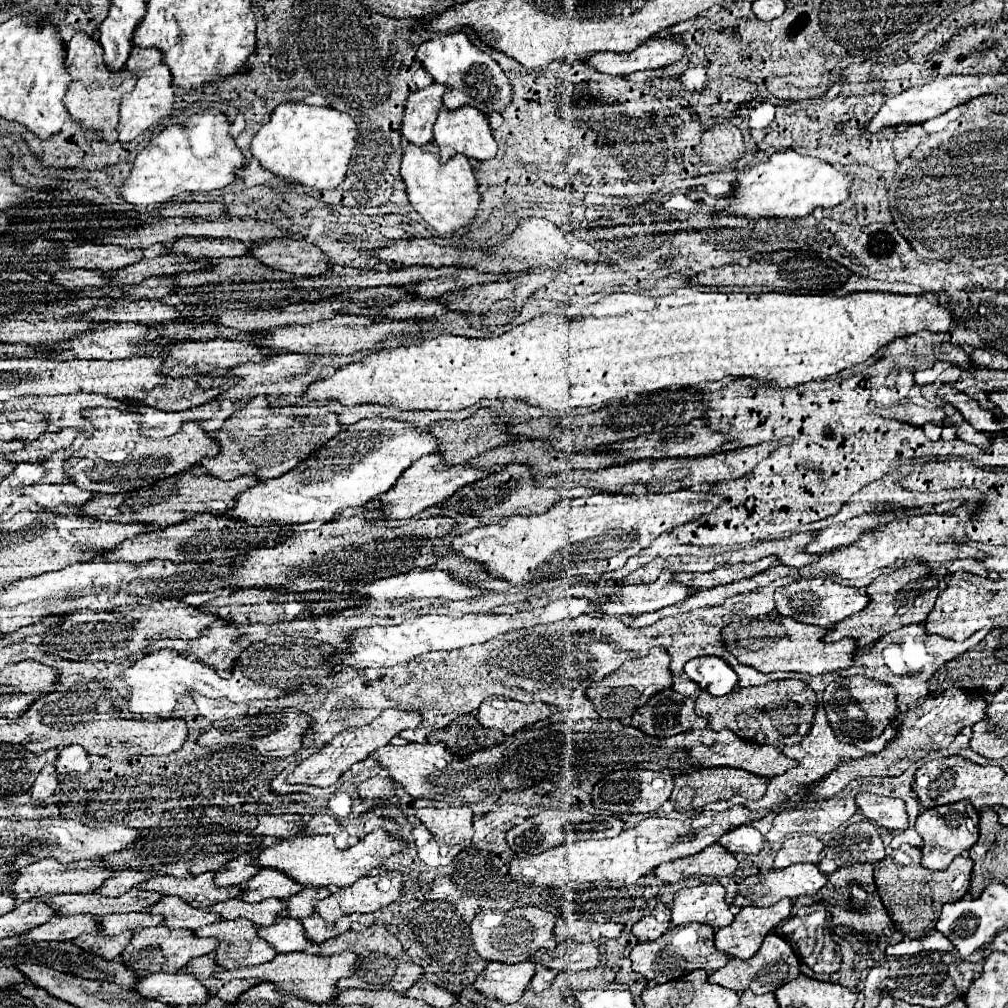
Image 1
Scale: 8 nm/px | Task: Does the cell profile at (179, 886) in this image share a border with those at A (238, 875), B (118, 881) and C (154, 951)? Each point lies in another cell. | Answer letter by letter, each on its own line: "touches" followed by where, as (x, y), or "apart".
A: touches (224, 885)
B: touches (148, 879)
C: apart

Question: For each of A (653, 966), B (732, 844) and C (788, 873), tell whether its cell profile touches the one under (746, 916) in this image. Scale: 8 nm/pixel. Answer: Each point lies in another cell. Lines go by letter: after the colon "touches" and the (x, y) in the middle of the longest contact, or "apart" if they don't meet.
A: touches (719, 948)
B: apart
C: touches (770, 905)

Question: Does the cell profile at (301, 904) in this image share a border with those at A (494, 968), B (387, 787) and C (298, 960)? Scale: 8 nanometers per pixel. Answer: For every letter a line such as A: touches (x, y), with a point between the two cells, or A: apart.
A: apart
B: apart
C: apart

